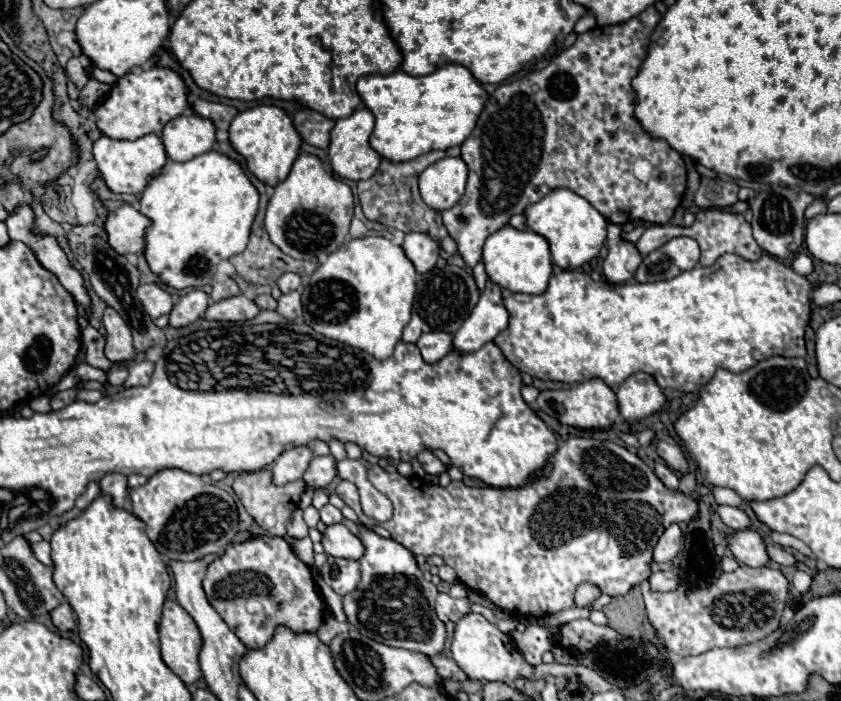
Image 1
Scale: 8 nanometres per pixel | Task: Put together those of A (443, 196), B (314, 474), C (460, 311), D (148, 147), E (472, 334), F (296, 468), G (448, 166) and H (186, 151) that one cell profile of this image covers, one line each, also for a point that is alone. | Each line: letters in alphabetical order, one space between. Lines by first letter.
A G
B
C
D
E
F
H

